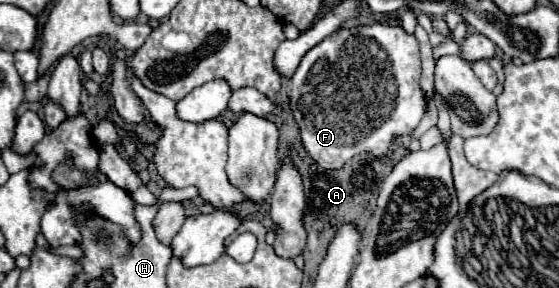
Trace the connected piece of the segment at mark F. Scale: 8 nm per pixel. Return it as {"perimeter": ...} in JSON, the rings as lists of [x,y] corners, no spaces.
{"perimeter":[[[375,22],[367,26],[355,26],[349,30],[339,28],[303,56],[297,72],[291,78],[291,88],[297,96],[297,102],[291,102],[291,114],[299,124],[305,150],[317,160],[317,164],[329,170],[341,168],[345,162],[359,154],[371,154],[375,158],[387,156],[391,142],[397,136],[409,134],[427,112],[427,100],[425,92],[419,86],[419,80],[419,42],[413,34],[407,34],[401,24],[389,26]]]}

